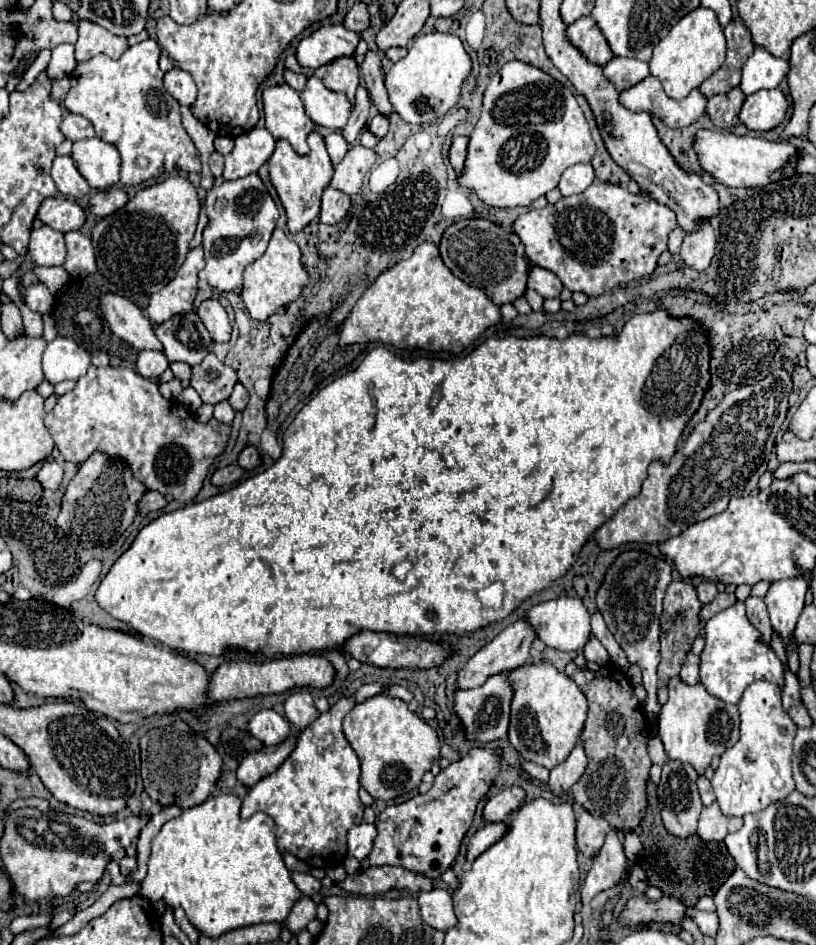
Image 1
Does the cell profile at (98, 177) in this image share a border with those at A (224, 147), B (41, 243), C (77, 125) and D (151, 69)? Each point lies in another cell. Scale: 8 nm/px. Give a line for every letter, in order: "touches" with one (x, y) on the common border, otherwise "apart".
A: apart
B: apart
C: touches (84, 138)
D: touches (117, 150)

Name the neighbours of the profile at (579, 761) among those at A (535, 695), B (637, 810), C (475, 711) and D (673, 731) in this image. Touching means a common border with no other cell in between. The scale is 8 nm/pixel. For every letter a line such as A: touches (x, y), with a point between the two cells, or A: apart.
A: touches (566, 758)
B: touches (585, 767)
C: apart
D: apart

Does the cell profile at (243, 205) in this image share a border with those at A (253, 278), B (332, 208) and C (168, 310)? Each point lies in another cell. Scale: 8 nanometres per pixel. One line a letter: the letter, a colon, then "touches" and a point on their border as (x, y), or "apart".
A: touches (255, 259)
B: apart
C: touches (204, 266)

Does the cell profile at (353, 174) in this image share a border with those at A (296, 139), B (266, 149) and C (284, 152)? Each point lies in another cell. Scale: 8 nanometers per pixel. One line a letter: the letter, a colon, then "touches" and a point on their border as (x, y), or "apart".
A: apart
B: apart
C: touches (332, 176)

